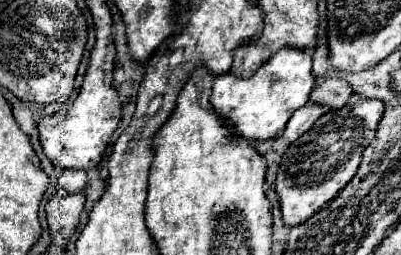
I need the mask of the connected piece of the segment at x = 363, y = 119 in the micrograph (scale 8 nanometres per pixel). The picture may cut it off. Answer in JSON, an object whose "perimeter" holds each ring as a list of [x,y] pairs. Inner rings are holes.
{"perimeter":[[[359,99],[357,103],[347,103],[341,109],[325,113],[305,135],[291,143],[285,151],[289,167],[279,167],[275,179],[275,193],[287,227],[295,227],[311,219],[355,177],[361,153],[373,141],[383,111],[385,107],[381,99]]]}

